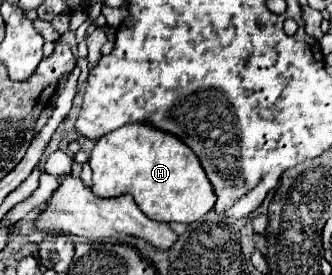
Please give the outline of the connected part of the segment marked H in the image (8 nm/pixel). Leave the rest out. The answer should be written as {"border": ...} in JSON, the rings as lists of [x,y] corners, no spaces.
{"border":[[[127,124],[125,128],[117,128],[109,136],[97,140],[89,166],[93,170],[93,194],[99,198],[117,198],[123,194],[131,194],[137,206],[155,222],[183,222],[191,224],[205,216],[213,208],[213,188],[209,188],[209,180],[205,172],[201,172],[201,164],[181,140],[175,136],[165,136],[155,128],[141,128],[141,124]]]}

